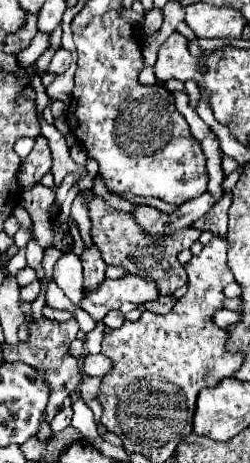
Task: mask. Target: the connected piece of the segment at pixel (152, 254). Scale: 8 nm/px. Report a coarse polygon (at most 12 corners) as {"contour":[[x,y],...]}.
{"contour":[[93,192],[91,238],[105,264],[153,278],[161,296],[187,284],[177,254],[189,226],[145,234],[131,214]]}

